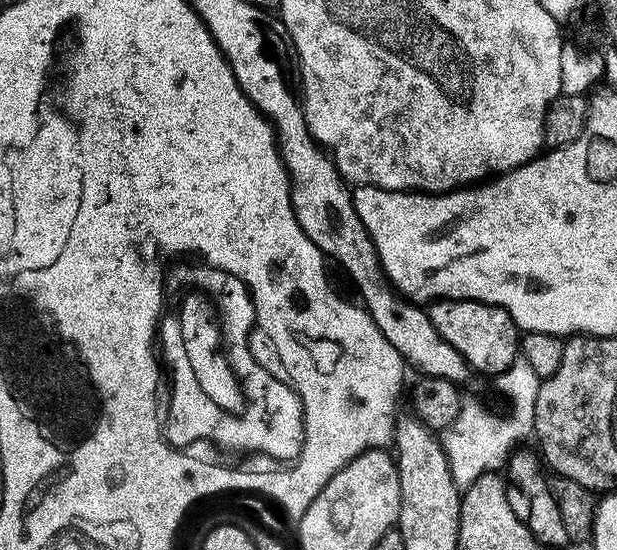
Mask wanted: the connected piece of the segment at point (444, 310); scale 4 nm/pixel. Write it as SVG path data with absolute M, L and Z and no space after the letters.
M443 298L429 303L428 313L436 332L465 360L471 371L497 376L505 372L519 357L518 325L508 316L508 312L499 306L487 302L473 302L467 298Z

